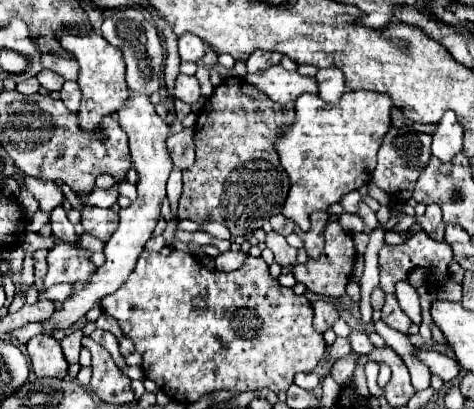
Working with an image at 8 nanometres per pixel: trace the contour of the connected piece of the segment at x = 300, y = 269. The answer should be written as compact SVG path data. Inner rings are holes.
M328 222L324 238L326 238L324 254L318 260L310 258L306 264L296 264L294 266L294 278L298 282L302 282L308 292L314 292L320 296L330 296L330 298L340 298L346 292L346 284L350 282L352 268L354 268L354 256L356 256L354 241L352 236L346 234L340 228L340 224L336 224L336 222Z

